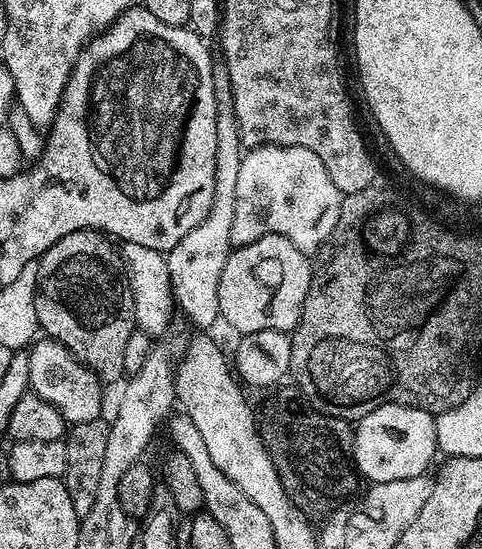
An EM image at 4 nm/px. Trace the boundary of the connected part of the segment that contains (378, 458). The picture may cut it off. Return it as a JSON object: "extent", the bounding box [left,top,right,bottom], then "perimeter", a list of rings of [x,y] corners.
{"extent":[353,405,437,483],"perimeter":[[[382,405],[369,415],[359,418],[353,429],[353,456],[355,468],[368,482],[389,483],[401,479],[413,479],[422,477],[428,472],[431,460],[437,457],[437,446],[435,443],[435,417],[432,414],[414,409],[408,405]]]}

